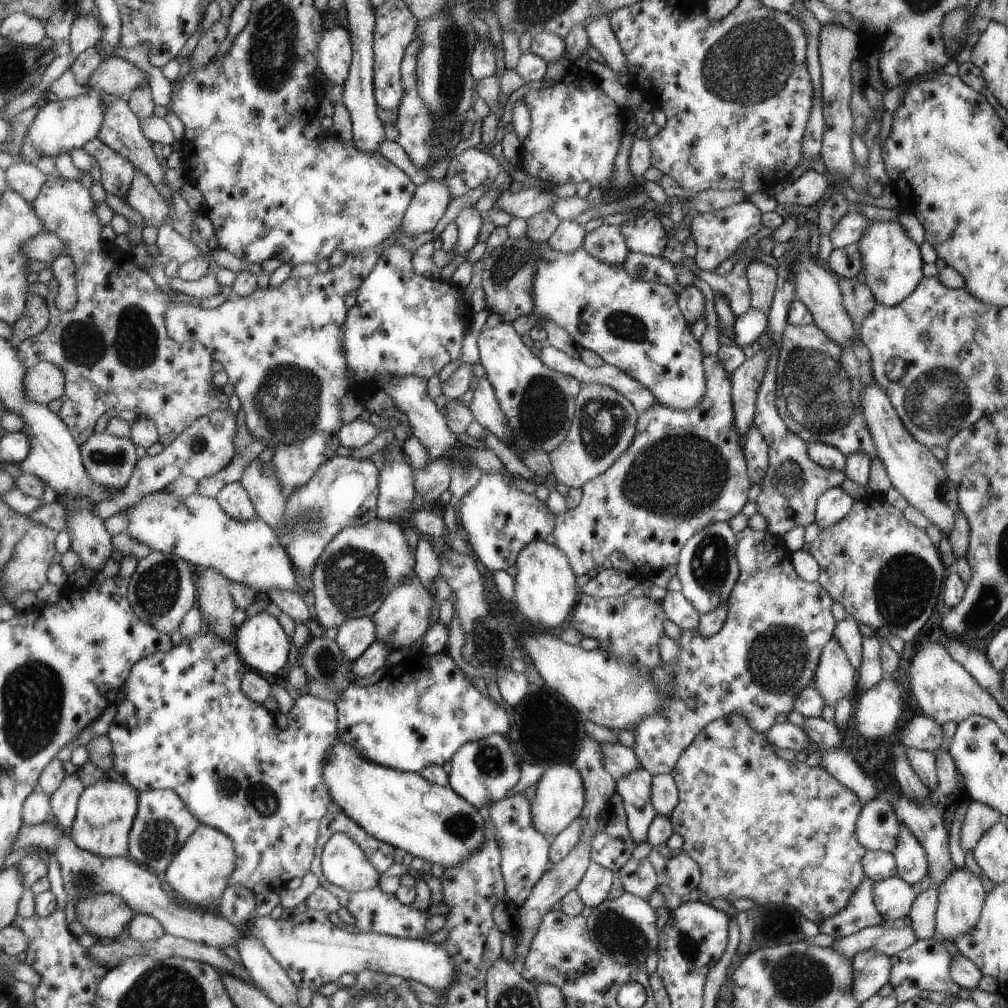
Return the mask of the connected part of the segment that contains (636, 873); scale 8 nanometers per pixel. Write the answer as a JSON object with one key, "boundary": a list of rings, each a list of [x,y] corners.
{"boundary":[[[647,858],[630,859],[617,872],[617,878],[623,886],[624,893],[633,894],[638,898],[650,898],[657,888],[656,873]]]}

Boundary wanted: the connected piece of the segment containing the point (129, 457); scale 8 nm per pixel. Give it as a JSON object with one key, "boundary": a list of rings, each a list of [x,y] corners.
{"boundary":[[[104,430],[102,433],[93,432],[91,438],[87,438],[87,442],[83,444],[80,450],[90,478],[101,482],[101,486],[105,490],[115,494],[115,492],[123,491],[123,486],[127,483],[131,472],[133,472],[133,466],[137,463],[135,448],[130,439],[117,438]]]}

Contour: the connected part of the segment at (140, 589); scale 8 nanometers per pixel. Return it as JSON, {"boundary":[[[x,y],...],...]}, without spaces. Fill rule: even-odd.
{"boundary":[[[150,551],[137,562],[135,571],[128,578],[127,602],[130,602],[131,610],[142,622],[169,636],[179,628],[183,616],[195,605],[194,575],[192,566],[181,558]]]}

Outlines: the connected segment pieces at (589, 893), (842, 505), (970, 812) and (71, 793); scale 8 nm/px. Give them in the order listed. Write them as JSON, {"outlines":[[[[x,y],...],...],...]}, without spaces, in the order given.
{"outlines":[[[[589,863],[574,890],[585,907],[592,909],[607,896],[613,882],[613,872],[594,863]]],[[[841,486],[827,488],[817,496],[814,506],[814,522],[819,529],[829,528],[842,520],[851,509],[851,498]]],[[[970,801],[959,833],[958,843],[961,851],[965,854],[967,851],[973,850],[985,830],[999,820],[1003,820],[1003,817],[997,810],[989,808],[987,804],[981,804],[981,802]]],[[[80,768],[67,774],[62,786],[51,797],[53,815],[57,818],[61,827],[70,830],[78,814],[80,799],[87,786],[81,779]]]]}

